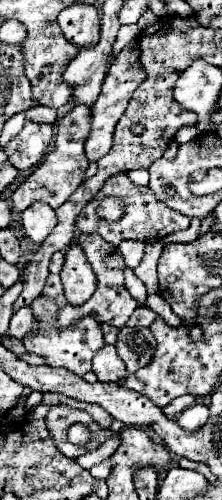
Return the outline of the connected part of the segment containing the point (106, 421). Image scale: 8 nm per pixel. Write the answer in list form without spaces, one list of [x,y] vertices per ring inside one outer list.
[[[72,399],[72,403],[70,403],[70,407],[76,407],[76,409],[84,409],[84,411],[88,411],[102,427],[110,427],[112,425],[112,415],[108,415],[108,411],[104,411],[100,405],[96,405],[96,403],[84,403],[84,401],[76,401],[76,399]]]

